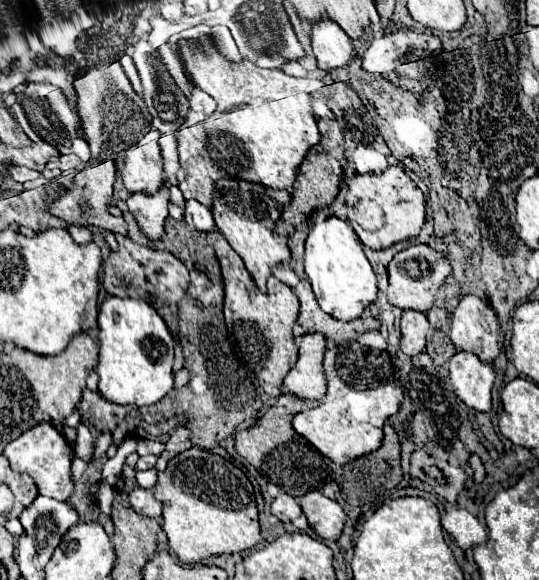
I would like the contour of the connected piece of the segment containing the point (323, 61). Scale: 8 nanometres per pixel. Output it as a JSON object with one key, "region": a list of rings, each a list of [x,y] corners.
{"region":[[[321,20],[313,24],[313,54],[321,70],[345,68],[353,56],[351,38],[333,20]]]}

